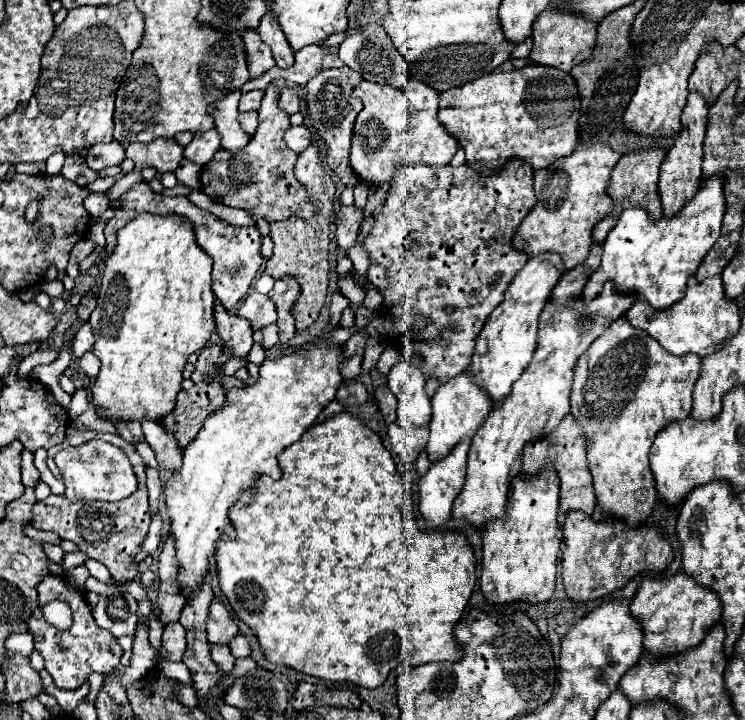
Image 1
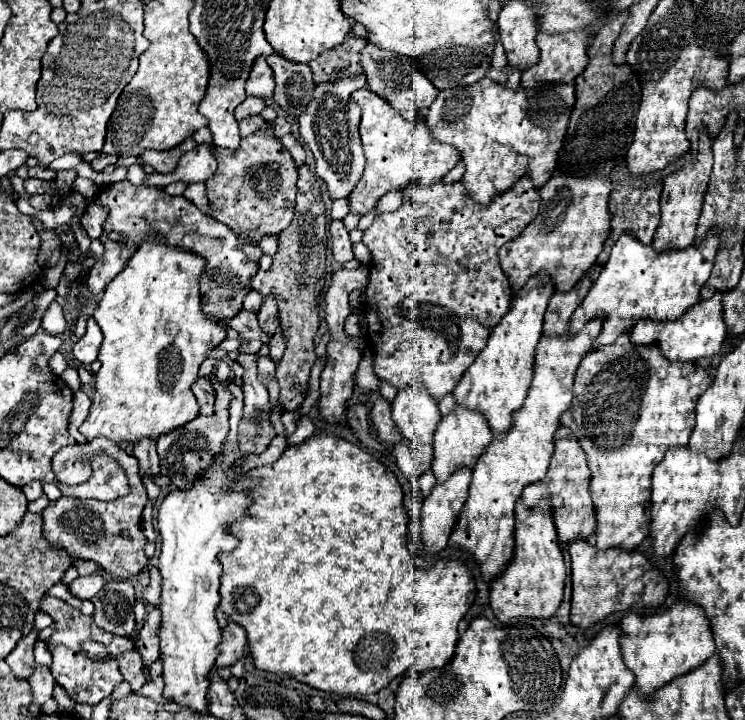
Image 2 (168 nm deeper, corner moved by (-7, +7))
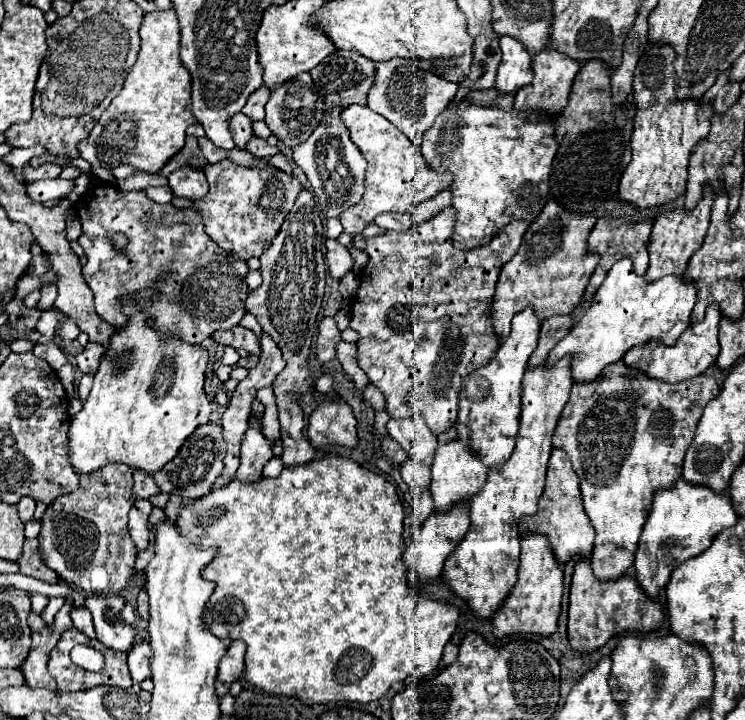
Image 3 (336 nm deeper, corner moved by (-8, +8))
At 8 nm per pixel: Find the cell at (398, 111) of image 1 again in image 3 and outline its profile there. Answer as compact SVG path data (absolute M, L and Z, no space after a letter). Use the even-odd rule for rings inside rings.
M350 105L342 111L342 119L346 127L350 129L350 137L354 145L362 151L364 159L368 161L366 169L366 181L364 181L364 195L360 203L344 211L338 219L344 225L344 231L354 235L362 233L366 223L370 223L376 215L384 211L400 211L400 213L410 213L414 205L428 201L434 197L438 191L450 187L452 175L448 173L438 173L432 167L428 167L424 155L420 149L404 135L400 133L398 127L392 127L388 119L382 115L376 115L370 111L366 105Z

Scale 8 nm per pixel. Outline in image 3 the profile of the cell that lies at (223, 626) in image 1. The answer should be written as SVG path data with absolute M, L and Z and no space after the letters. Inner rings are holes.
M236 639L228 645L226 655L220 661L220 669L218 669L218 679L232 683L236 679L242 677L244 671L244 653L246 653L246 643Z

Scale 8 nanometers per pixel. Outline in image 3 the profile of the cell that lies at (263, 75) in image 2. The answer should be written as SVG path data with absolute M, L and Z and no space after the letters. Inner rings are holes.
M262 85L260 89L256 89L250 97L248 97L248 103L244 105L242 113L246 113L252 121L258 121L258 119L264 119L264 105L270 97L270 91Z

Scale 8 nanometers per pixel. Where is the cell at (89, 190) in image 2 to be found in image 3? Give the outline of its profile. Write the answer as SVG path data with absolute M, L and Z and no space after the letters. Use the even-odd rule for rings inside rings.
M50 179L50 181L34 181L26 185L28 195L34 201L52 201L52 199L64 199L68 193L72 193L74 181L64 181L64 179Z

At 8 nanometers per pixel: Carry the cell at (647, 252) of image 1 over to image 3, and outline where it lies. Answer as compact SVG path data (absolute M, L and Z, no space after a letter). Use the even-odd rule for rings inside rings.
M620 259L608 271L604 283L594 293L594 299L584 317L570 329L570 333L558 341L550 351L546 363L554 365L564 355L572 355L572 377L574 381L592 381L600 371L624 357L634 345L644 345L650 339L660 339L666 345L676 343L678 335L690 325L690 315L696 303L696 283L668 275L660 281L646 281L636 275L632 259Z

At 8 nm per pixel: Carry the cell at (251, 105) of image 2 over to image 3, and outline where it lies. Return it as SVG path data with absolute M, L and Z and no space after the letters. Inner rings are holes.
M242 111L236 113L230 121L230 133L234 137L234 143L238 149L246 147L246 141L252 135L252 119L248 119L248 115L244 115Z

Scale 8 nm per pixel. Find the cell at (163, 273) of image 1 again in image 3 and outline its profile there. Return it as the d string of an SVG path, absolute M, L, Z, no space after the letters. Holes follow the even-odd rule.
M156 283L138 291L136 295L128 295L122 299L124 315L128 317L126 327L116 329L112 335L112 343L108 343L108 351L104 351L104 359L100 363L98 373L94 375L94 387L90 397L84 401L84 407L78 415L72 417L68 439L70 439L70 463L80 473L90 473L92 469L100 469L106 463L126 463L134 469L142 469L146 473L154 473L164 467L170 459L176 457L184 439L202 423L210 421L210 401L204 393L204 371L208 367L210 353L202 345L190 345L180 341L176 335L160 335L152 325L150 317L144 311L144 305L138 305L138 299L154 299L158 297ZM120 351L128 351L128 367L120 371L116 367L116 355Z

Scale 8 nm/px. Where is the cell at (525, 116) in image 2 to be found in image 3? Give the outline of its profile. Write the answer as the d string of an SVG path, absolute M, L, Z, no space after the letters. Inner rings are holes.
M460 99L460 101L452 101L438 117L436 117L436 123L424 133L424 141L422 141L422 151L424 151L424 157L428 161L430 167L434 167L436 171L452 171L454 173L454 181L452 181L452 207L456 209L456 231L452 235L454 243L458 249L472 249L472 247L478 247L478 245L484 245L488 243L506 223L510 223L512 219L524 219L524 221L534 221L538 217L538 213L542 211L546 199L548 199L548 193L550 193L550 171L552 171L552 161L554 161L554 155L556 155L556 135L554 135L554 127L556 127L556 121L558 121L558 115L548 115L546 111L516 111L516 109L500 109L500 107L484 107L484 105L478 105L478 103L470 103L470 99Z

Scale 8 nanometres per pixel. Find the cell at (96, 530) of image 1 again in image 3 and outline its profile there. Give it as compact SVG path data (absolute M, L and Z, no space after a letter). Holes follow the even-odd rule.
M108 463L102 471L84 475L78 491L50 503L42 517L42 531L38 535L42 561L52 567L60 579L66 579L90 595L120 593L134 577L138 555L128 533L128 511L132 507L132 467Z

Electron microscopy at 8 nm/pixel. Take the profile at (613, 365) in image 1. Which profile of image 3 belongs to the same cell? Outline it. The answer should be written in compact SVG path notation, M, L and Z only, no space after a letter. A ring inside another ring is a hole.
M624 361L608 365L592 383L574 383L570 401L566 403L552 435L552 443L568 453L574 471L580 477L584 509L596 529L590 563L600 579L616 579L634 563L638 539L652 507L652 495L656 487L668 487L680 477L682 461L694 439L702 411L718 391L718 383L710 375L696 375L696 379L676 385L656 383L654 379L648 379L648 375L624 367Z

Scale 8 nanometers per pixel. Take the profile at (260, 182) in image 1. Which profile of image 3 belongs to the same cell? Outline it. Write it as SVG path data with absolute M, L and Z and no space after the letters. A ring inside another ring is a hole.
M230 159L206 165L204 173L208 177L210 191L204 199L196 199L194 207L202 213L206 233L224 251L234 253L244 261L262 255L280 231L280 225L298 197L302 187L298 179L268 163L264 167L242 167L234 165Z

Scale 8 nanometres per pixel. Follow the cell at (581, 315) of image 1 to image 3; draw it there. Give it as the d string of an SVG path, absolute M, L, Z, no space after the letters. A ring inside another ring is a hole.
M564 357L556 365L538 365L532 369L526 369L524 381L522 381L522 415L520 415L520 431L516 435L516 447L508 461L500 465L500 469L490 469L486 483L480 487L480 491L470 499L470 529L456 545L456 551L446 559L444 565L444 581L450 585L452 591L456 591L462 599L468 601L470 609L488 619L494 615L494 611L500 607L504 597L510 593L510 589L516 583L516 571L520 561L520 533L518 533L518 519L522 515L532 515L538 511L538 499L544 491L546 483L546 467L552 453L552 433L560 419L560 413L564 405L568 403L572 387L572 365L570 359Z

